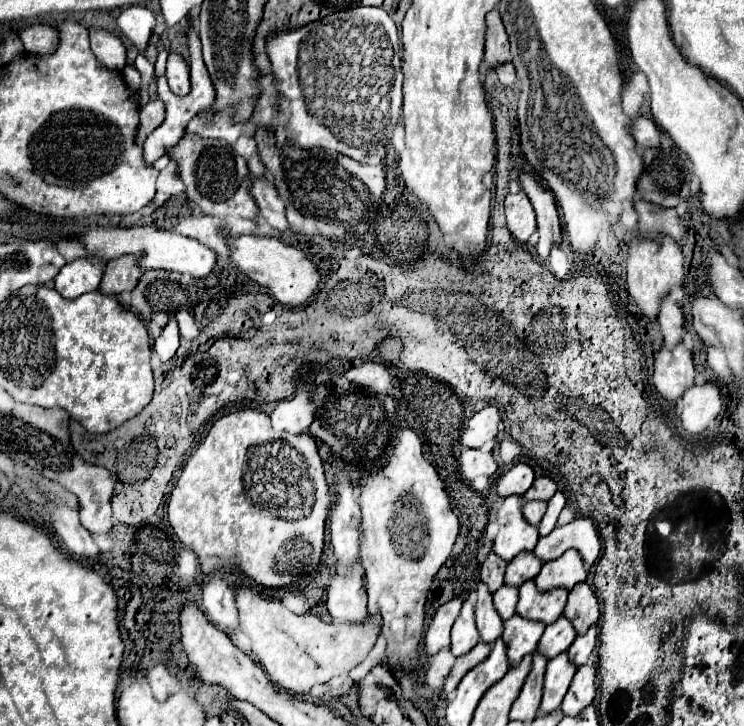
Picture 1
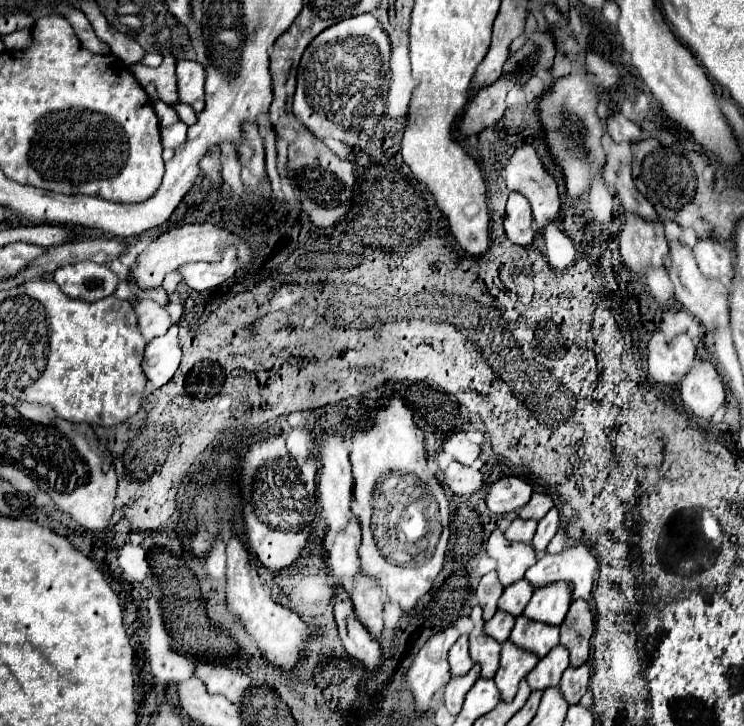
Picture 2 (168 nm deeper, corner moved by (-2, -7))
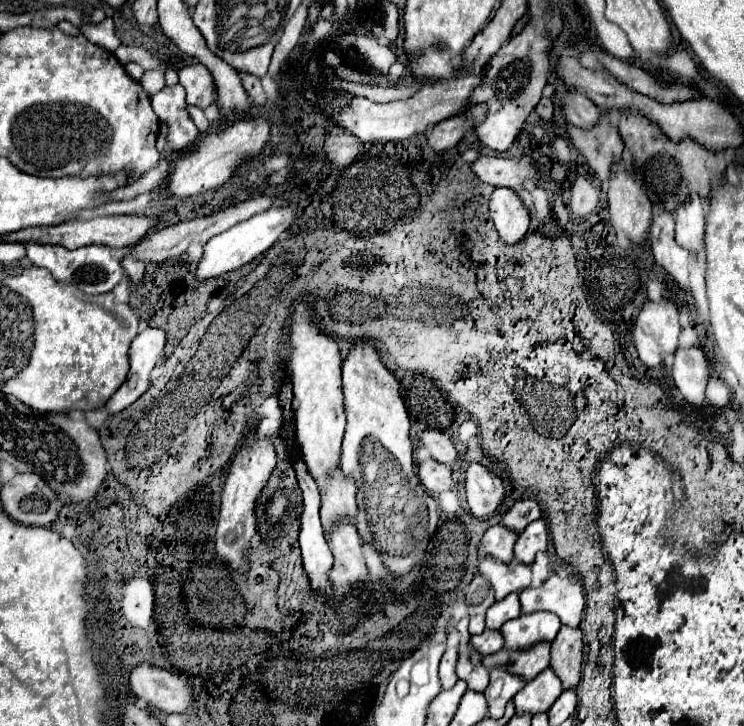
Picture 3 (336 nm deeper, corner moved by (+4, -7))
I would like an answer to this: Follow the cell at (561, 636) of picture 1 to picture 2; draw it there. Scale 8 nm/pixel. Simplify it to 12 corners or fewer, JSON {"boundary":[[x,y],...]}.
{"boundary":[[553,647],[527,675],[531,689],[559,685],[569,651]]}

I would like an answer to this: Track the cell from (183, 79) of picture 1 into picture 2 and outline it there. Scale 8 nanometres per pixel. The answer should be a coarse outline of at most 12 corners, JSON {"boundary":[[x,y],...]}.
{"boundary":[[197,61],[177,63],[177,91],[195,113],[205,107],[205,69]]}

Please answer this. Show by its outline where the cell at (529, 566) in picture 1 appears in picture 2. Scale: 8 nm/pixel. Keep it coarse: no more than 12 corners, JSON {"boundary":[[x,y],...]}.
{"boundary":[[527,579],[503,589],[497,607],[521,615],[533,595]]}

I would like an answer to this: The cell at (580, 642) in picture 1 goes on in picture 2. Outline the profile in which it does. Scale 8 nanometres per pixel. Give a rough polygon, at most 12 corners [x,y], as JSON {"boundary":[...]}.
{"boundary":[[589,663],[569,665],[561,691],[569,705],[585,695],[591,677]]}

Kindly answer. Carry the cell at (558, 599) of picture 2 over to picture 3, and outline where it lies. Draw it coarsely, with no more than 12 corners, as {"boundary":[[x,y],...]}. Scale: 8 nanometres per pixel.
{"boundary":[[551,613],[521,615],[503,625],[503,649],[553,643],[561,629]]}

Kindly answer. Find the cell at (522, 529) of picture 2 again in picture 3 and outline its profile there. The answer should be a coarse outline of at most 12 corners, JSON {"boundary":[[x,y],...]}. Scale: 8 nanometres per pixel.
{"boundary":[[503,525],[489,527],[481,551],[501,563],[511,563],[517,533]]}

